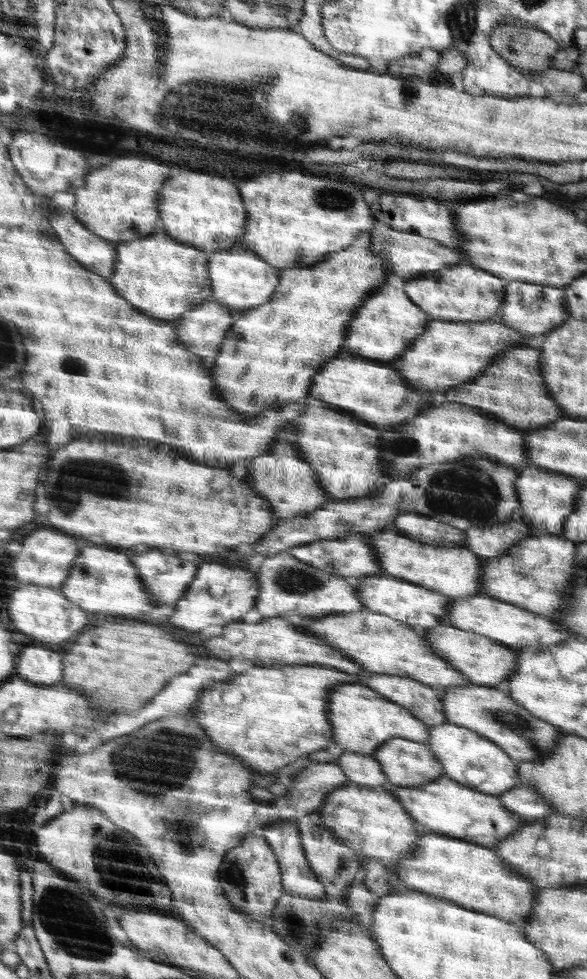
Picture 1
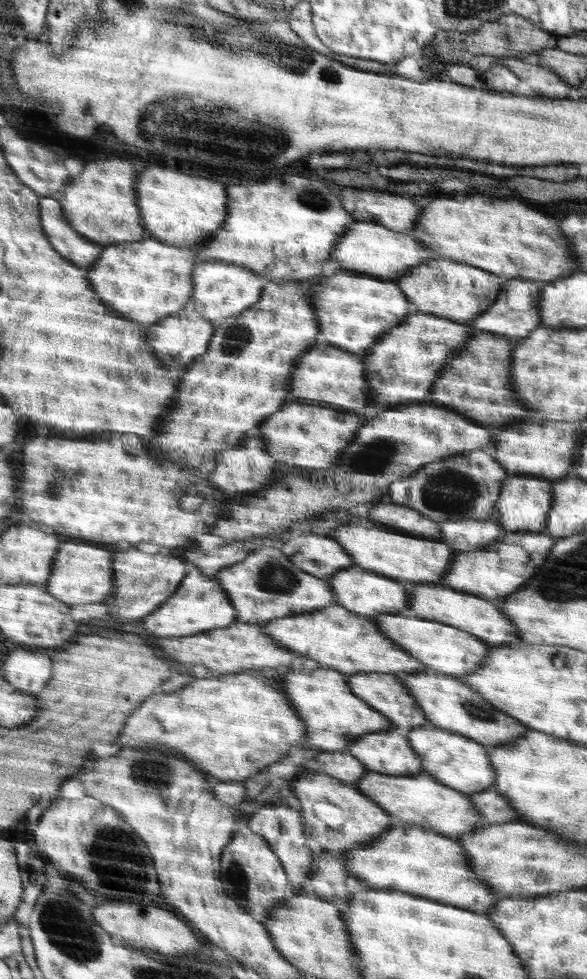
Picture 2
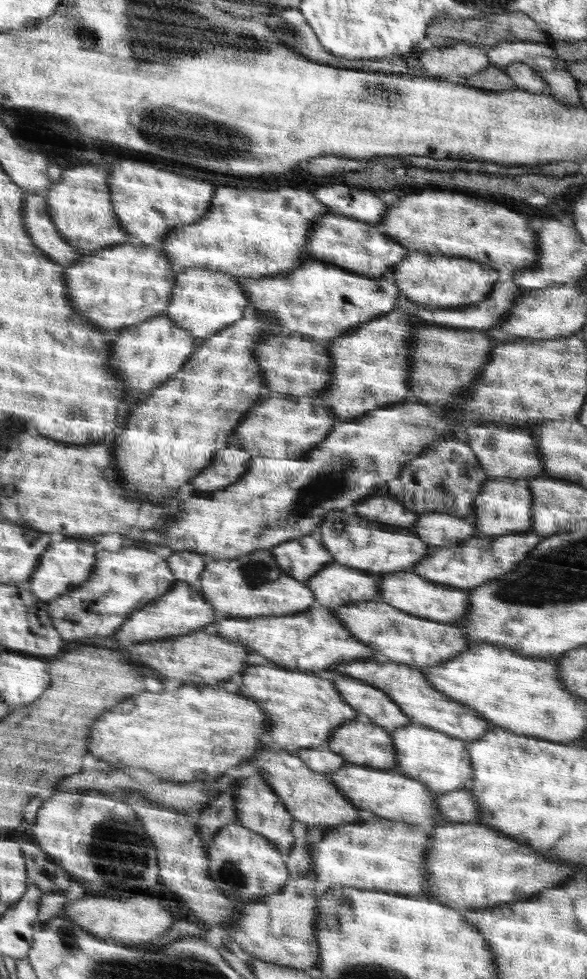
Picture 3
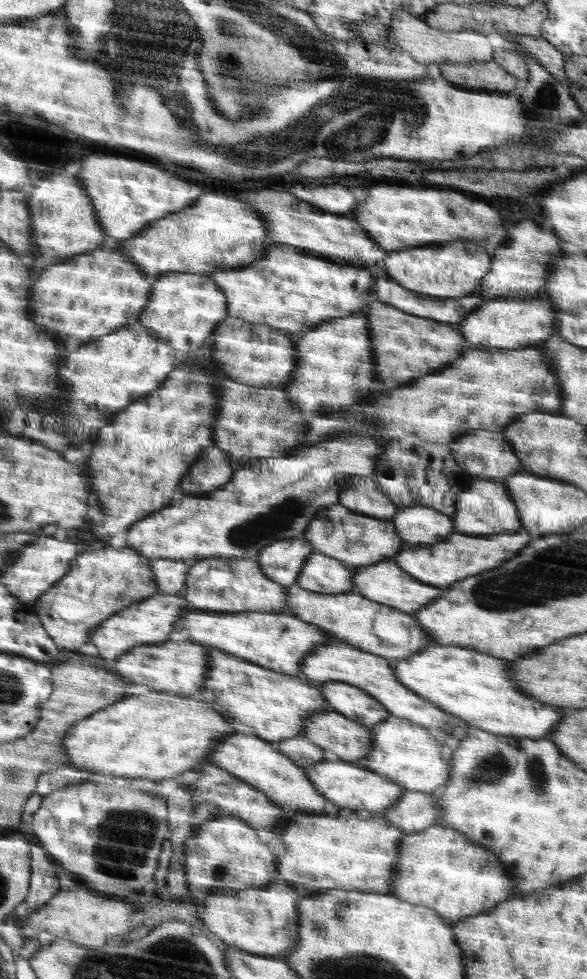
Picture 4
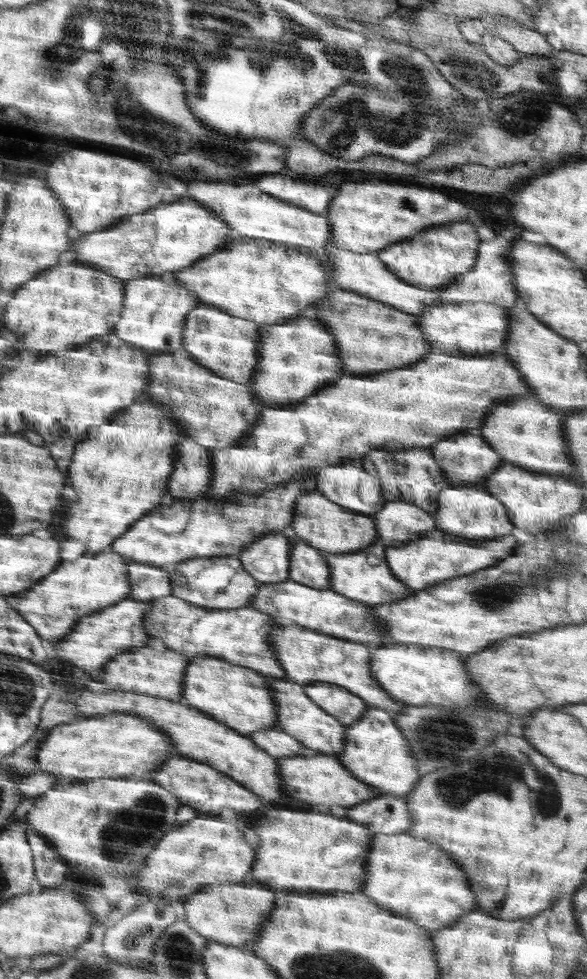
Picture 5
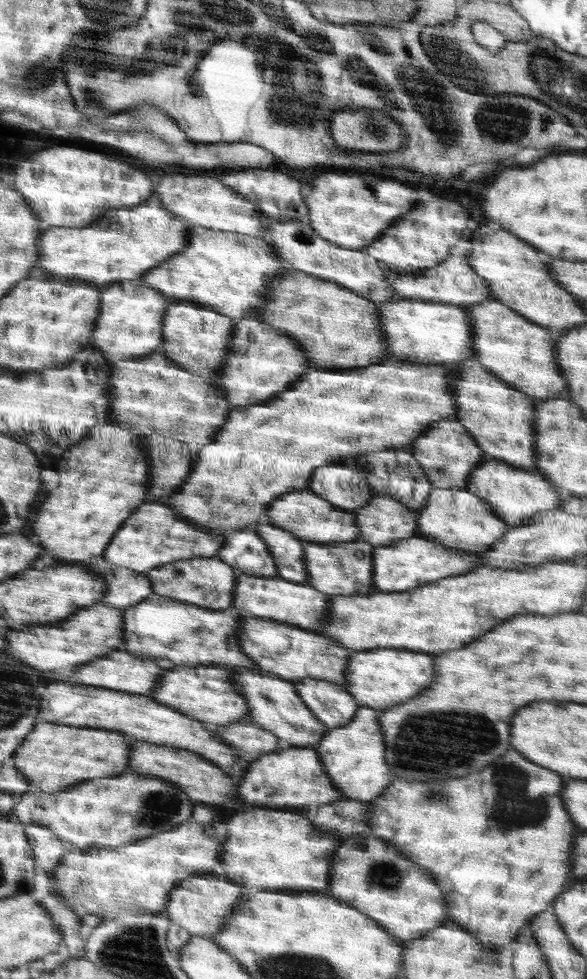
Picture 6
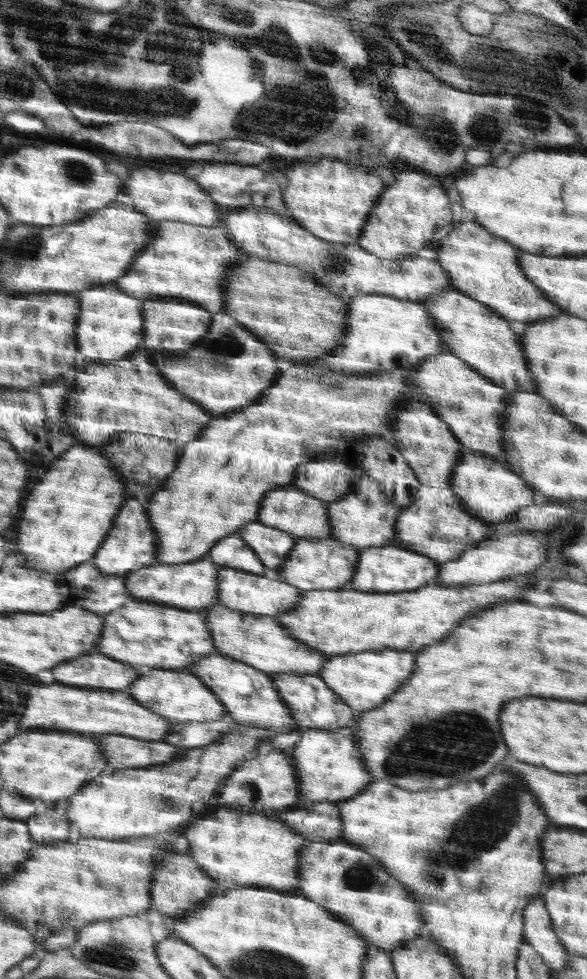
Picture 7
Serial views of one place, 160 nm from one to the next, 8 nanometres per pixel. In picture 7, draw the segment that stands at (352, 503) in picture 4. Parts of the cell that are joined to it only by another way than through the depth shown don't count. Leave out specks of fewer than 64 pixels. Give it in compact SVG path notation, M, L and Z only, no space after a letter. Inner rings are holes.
M323 455L298 466L293 486L330 504L348 496L359 475L351 462L337 461L334 457L329 460Z

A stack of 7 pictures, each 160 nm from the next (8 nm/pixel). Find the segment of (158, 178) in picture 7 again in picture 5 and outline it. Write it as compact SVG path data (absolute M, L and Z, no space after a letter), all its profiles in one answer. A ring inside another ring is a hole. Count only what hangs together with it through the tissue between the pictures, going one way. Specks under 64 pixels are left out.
M190 182L185 199L200 202L216 211L229 223L231 232L241 238L257 239L283 243L286 245L304 246L311 252L319 252L334 243L332 221L326 214L314 214L305 207L266 194L260 187L252 184L220 184L220 182Z

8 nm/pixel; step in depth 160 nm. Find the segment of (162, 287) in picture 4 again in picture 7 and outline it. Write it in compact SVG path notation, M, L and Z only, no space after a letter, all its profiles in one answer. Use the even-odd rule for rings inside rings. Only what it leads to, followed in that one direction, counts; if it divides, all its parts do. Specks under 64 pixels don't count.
M114 284L80 292L80 320L76 330L78 352L93 363L120 361L144 341L144 299L126 294Z

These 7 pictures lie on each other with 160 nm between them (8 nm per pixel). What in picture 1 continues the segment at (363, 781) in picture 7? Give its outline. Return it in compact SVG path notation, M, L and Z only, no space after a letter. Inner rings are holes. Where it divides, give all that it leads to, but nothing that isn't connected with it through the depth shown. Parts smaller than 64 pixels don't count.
M450 722L432 727L430 738L425 742L444 763L444 776L472 787L486 794L499 795L516 788L520 784L518 763L509 757L500 746L490 738Z

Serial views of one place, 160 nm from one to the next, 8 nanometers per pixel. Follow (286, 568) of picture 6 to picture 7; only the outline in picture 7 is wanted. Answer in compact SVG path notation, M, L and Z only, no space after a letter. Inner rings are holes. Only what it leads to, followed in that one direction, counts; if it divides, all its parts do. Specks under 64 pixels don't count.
M258 520L236 533L255 552L269 574L284 568L297 542L296 536Z

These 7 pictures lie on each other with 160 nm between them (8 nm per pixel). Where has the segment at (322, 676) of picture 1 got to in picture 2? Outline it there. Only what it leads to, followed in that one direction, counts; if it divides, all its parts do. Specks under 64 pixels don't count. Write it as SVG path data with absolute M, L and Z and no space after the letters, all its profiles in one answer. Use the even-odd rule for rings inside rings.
M280 665L271 670L196 678L184 689L177 690L178 694L154 694L154 698L150 698L142 710L134 710L134 718L126 722L126 730L120 733L118 746L120 749L131 746L165 746L167 750L174 750L174 754L180 758L193 762L194 766L202 766L205 778L213 782L243 782L250 779L252 775L279 761L292 746L305 741L308 729L282 687L289 668L290 666Z

